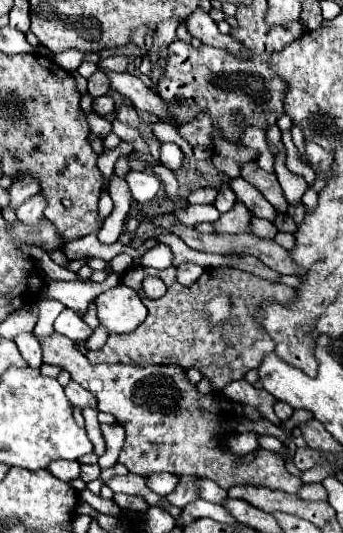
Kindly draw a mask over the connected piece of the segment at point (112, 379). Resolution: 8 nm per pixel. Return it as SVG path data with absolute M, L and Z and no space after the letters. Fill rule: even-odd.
M58 334L38 338L42 346L44 364L58 364L70 372L72 380L98 398L98 410L116 416L118 424L126 430L126 442L118 462L132 474L150 476L154 472L170 472L178 476L200 476L218 482L222 488L236 484L266 486L272 490L284 490L304 500L326 500L326 490L321 483L304 484L298 476L292 476L284 460L268 450L260 450L256 460L242 464L240 456L232 456L220 448L220 432L226 426L222 406L214 394L200 394L192 386L180 366L134 366L134 364L90 364L88 358L76 350L70 338Z

